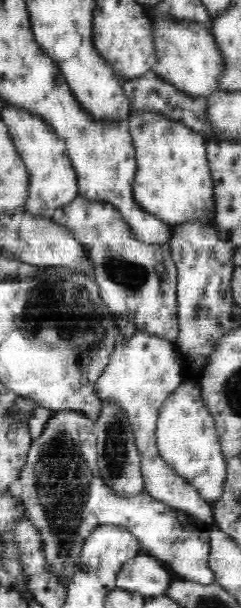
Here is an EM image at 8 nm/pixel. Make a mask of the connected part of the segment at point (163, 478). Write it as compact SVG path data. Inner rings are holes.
M142 331L123 338L111 351L103 373L95 382L95 394L103 404L117 405L126 413L135 434L141 458L144 488L151 498L168 504L176 510L194 515L207 524L213 523L213 508L194 486L166 464L156 444L156 422L164 401L183 383L181 363L174 342Z

